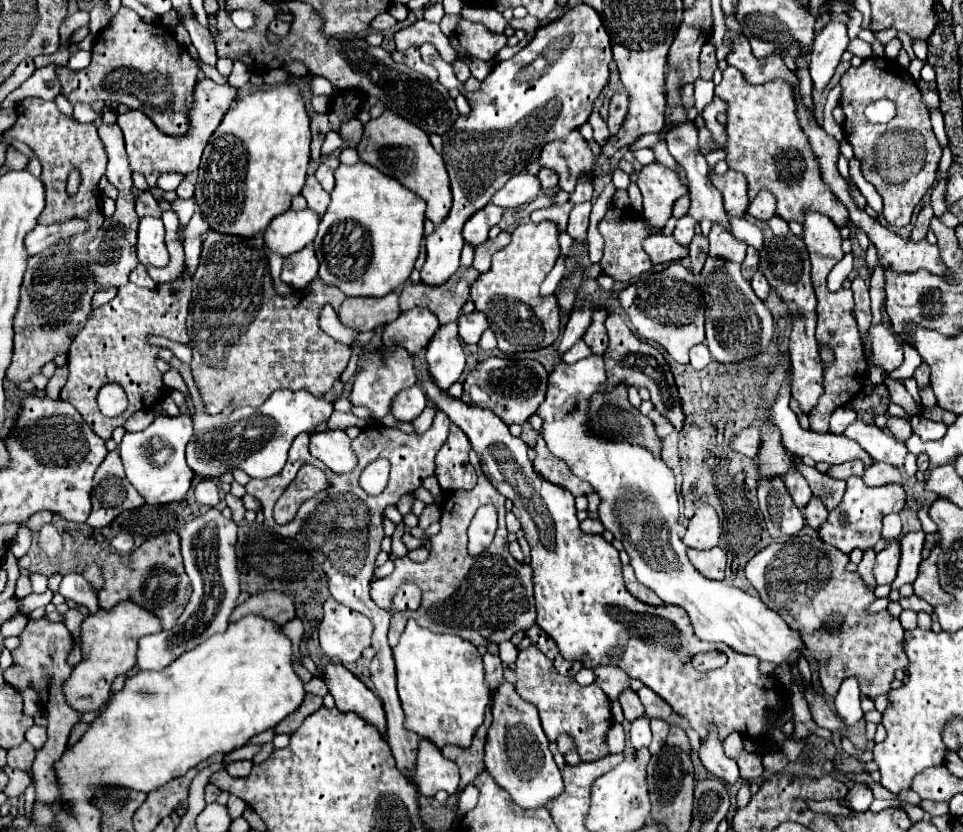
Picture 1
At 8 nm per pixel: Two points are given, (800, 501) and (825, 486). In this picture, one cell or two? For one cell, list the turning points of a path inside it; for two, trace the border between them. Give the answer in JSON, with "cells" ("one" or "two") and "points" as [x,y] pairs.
{"cells":"two","points":[[795,467],[800,473],[803,474],[803,477],[805,477],[805,479],[807,480],[807,483],[809,484],[809,487],[812,491],[812,496]]}

